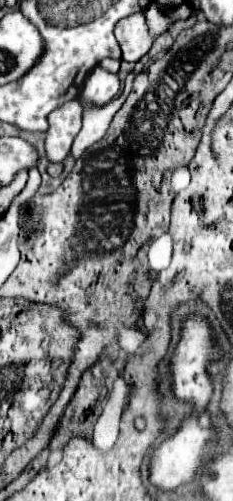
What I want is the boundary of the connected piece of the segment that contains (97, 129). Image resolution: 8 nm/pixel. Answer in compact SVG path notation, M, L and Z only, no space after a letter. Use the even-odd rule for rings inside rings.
M131 71L126 77L125 87L119 98L111 100L107 106L89 108L87 102L85 102L83 98L79 98L81 104L83 104L83 128L81 128L81 132L77 134L77 138L75 138L75 142L73 142L73 148L71 148L71 158L73 158L73 160L81 158L83 152L85 152L91 144L99 142L99 140L105 136L105 132L107 132L107 128L109 128L109 122L111 122L113 114L121 108L121 104L125 102L125 98L127 98L132 91L135 77L135 72Z

